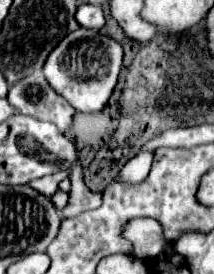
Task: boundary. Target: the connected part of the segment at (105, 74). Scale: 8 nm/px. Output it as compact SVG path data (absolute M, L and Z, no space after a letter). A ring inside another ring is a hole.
M77 28L67 34L47 56L43 74L51 88L63 96L77 112L101 112L117 84L123 62L123 46L99 30Z

